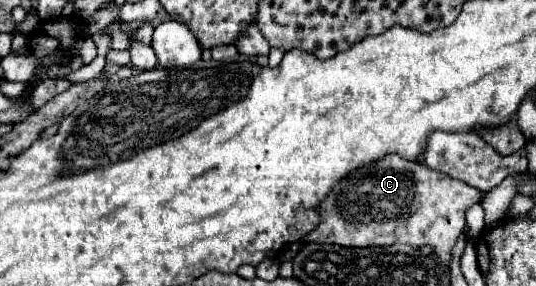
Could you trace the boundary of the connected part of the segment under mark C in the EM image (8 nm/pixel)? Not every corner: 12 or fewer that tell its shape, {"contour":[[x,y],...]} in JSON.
{"contour":[[389,154],[319,204],[305,242],[435,246],[481,192]]}

